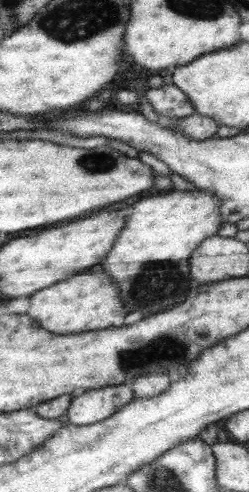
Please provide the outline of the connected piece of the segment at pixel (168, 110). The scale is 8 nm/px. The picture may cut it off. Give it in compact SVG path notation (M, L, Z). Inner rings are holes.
M175 83L165 84L159 89L150 88L147 97L159 115L185 118L197 114L197 106L191 102L189 94Z

